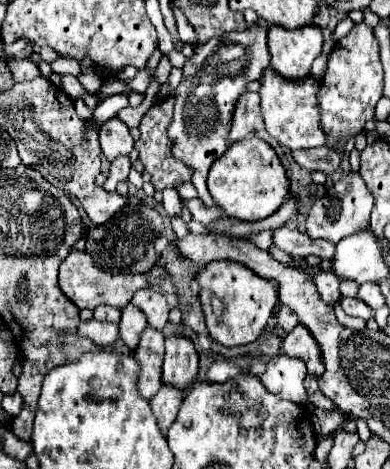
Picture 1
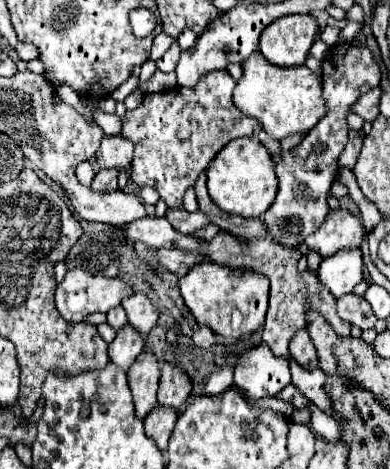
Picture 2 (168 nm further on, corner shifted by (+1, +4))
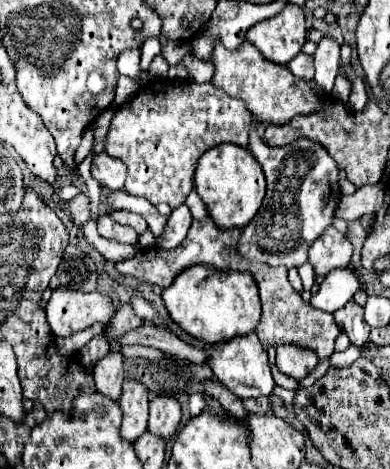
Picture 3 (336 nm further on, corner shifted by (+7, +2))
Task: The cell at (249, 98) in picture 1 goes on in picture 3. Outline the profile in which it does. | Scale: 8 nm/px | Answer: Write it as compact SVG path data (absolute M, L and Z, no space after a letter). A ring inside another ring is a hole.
M156 80L146 84L138 94L122 104L112 122L110 130L106 134L106 152L114 158L124 160L128 166L128 178L126 178L126 192L146 198L152 204L166 202L170 208L180 206L186 200L188 194L194 188L194 172L200 156L224 142L232 142L238 146L248 146L248 134L252 126L252 114L246 110L242 100L230 98L224 90L212 86L212 82L170 82L170 80Z

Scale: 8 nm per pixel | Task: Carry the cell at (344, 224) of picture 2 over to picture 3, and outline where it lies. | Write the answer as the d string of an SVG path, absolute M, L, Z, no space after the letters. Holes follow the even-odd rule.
M334 226L324 230L316 242L310 246L310 264L316 276L328 274L332 268L348 266L352 256L352 242L346 234L338 232Z

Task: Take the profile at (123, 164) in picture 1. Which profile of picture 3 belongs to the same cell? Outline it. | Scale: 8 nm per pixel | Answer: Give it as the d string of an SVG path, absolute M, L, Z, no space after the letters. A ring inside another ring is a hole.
M84 192L78 194L74 200L68 202L68 212L72 214L74 222L86 224L90 220L90 198Z

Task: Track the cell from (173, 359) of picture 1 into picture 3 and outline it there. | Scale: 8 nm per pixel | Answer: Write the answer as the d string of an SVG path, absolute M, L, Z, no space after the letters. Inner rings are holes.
M156 396L150 402L150 420L148 420L148 430L152 434L158 434L162 438L170 438L178 424L180 424L180 404L172 396Z

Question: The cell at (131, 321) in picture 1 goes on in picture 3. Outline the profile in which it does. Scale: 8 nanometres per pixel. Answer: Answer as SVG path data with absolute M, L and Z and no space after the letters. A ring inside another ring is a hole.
M120 350L108 352L100 358L94 366L94 382L96 390L112 400L120 396L122 382L124 382L124 356Z

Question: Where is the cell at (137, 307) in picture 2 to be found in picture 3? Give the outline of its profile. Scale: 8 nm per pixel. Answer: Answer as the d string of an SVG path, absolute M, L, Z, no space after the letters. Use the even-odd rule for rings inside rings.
M124 304L124 306L114 314L114 318L108 322L106 336L108 336L108 340L114 344L114 342L116 342L116 336L120 336L120 334L124 334L124 332L128 332L128 330L134 330L134 328L138 328L138 326L142 326L142 318L138 318L138 316L134 314L134 310L132 310L130 304Z

